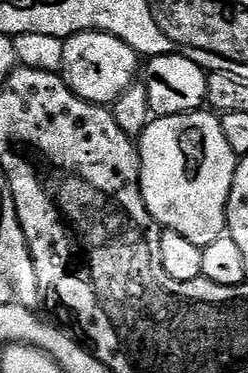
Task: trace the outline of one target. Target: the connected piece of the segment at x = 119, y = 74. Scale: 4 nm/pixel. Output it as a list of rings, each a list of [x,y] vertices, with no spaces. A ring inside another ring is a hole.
[[[83,31],[63,40],[65,52],[62,55],[61,72],[64,83],[75,95],[91,103],[111,105],[115,103],[131,83],[137,82],[138,56],[130,45],[107,31]]]

